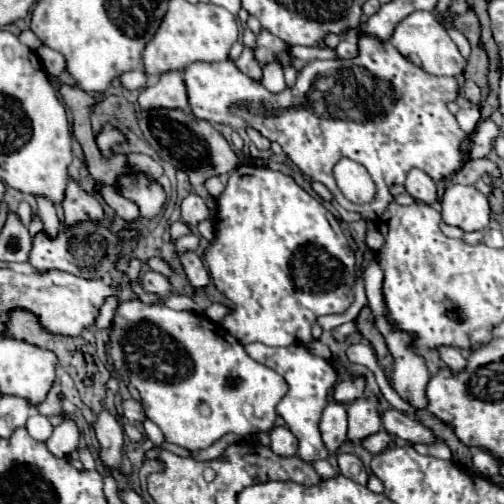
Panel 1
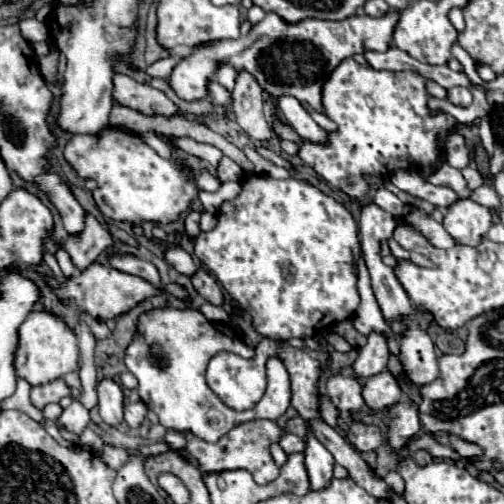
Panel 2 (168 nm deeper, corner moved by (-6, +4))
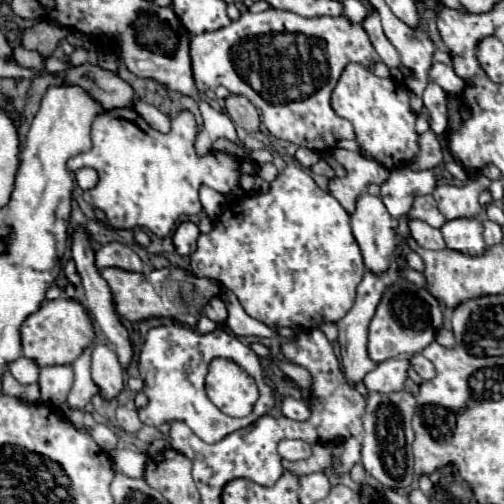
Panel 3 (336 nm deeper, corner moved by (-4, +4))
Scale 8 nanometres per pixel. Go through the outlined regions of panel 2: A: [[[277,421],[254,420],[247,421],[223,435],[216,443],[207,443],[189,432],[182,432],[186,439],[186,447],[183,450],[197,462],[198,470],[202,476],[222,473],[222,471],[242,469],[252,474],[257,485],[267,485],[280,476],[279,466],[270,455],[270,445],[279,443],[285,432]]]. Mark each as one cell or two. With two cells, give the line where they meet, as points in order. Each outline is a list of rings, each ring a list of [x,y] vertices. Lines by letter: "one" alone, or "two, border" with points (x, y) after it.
A: one

